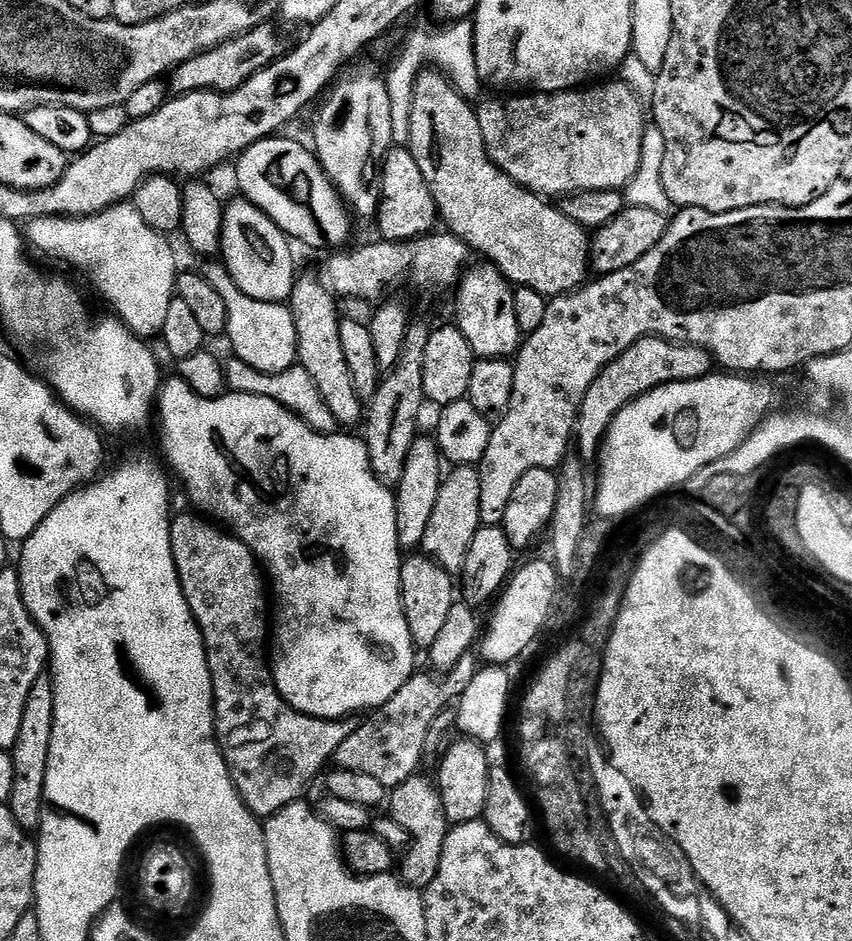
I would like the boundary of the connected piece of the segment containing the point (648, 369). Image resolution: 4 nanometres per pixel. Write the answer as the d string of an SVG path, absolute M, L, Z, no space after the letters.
M647 336L630 346L630 350L626 350L604 367L590 390L586 390L586 398L582 398L574 433L574 448L580 459L585 462L597 459L612 419L627 404L664 384L685 384L687 380L701 380L713 368L712 357L701 348L692 348L689 344L674 344L660 336Z

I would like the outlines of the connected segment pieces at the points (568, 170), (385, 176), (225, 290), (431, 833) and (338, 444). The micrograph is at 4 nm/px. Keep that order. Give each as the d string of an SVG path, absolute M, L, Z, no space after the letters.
M597 83L595 86L571 92L512 94L509 95L512 96L509 100L488 100L484 105L479 105L476 108L476 117L482 128L488 157L514 182L545 198L563 198L575 196L577 192L627 188L642 158L646 110L624 83L615 83Z
M396 146L384 157L380 170L380 206L376 209L374 225L380 231L380 240L388 240L392 244L402 244L409 240L419 240L429 235L438 224L436 203L430 194L430 186L426 186L426 178L422 178L422 170L418 170L418 162L414 162L414 154L404 146Z
M206 262L200 268L200 273L208 286L217 291L224 300L228 327L226 337L232 343L235 359L246 362L246 366L254 366L254 370L266 374L282 374L290 370L296 363L296 334L291 330L280 332L279 303L249 300L246 294L240 292L228 269L222 262Z
M417 774L391 789L390 804L391 800L393 822L402 831L412 835L412 849L405 854L404 865L401 866L399 875L403 883L423 890L430 886L430 882L434 882L434 874L438 874L438 862L442 862L442 846L446 842L450 827L444 816L440 789L433 781L431 784L424 774Z
M179 378L165 379L161 383L158 420L159 416L160 448L164 451L165 460L163 463L176 471L176 476L184 483L189 498L201 508L199 511L205 517L219 522L254 553L270 581L270 596L274 601L274 611L270 616L270 667L272 680L280 697L294 710L319 720L343 720L355 717L355 712L368 714L390 702L390 698L394 698L394 694L398 694L401 686L406 686L408 679L417 671L418 649L410 638L410 626L406 626L406 614L400 593L402 551L395 526L396 497L393 489L381 484L373 474L363 439L359 435L340 436L341 434L315 432L289 408L283 408L278 402L274 402L274 398L234 391L221 394L215 399L200 397L192 392L187 382Z

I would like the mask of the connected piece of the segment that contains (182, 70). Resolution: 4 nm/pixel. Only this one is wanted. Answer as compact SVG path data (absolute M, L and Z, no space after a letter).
M271 23L259 24L254 30L246 34L236 36L225 44L206 50L186 62L182 62L170 73L173 93L176 96L185 96L191 92L233 92L238 90L254 74L266 70L282 55L280 48L280 36L272 29Z

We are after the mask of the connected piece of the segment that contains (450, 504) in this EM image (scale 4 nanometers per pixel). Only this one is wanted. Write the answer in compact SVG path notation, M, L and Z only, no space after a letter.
M453 467L443 477L438 490L438 500L434 512L427 523L426 534L422 537L420 548L423 555L429 556L438 566L451 574L459 574L466 562L466 550L474 542L474 534L481 528L478 494L480 493L480 474L475 467Z

